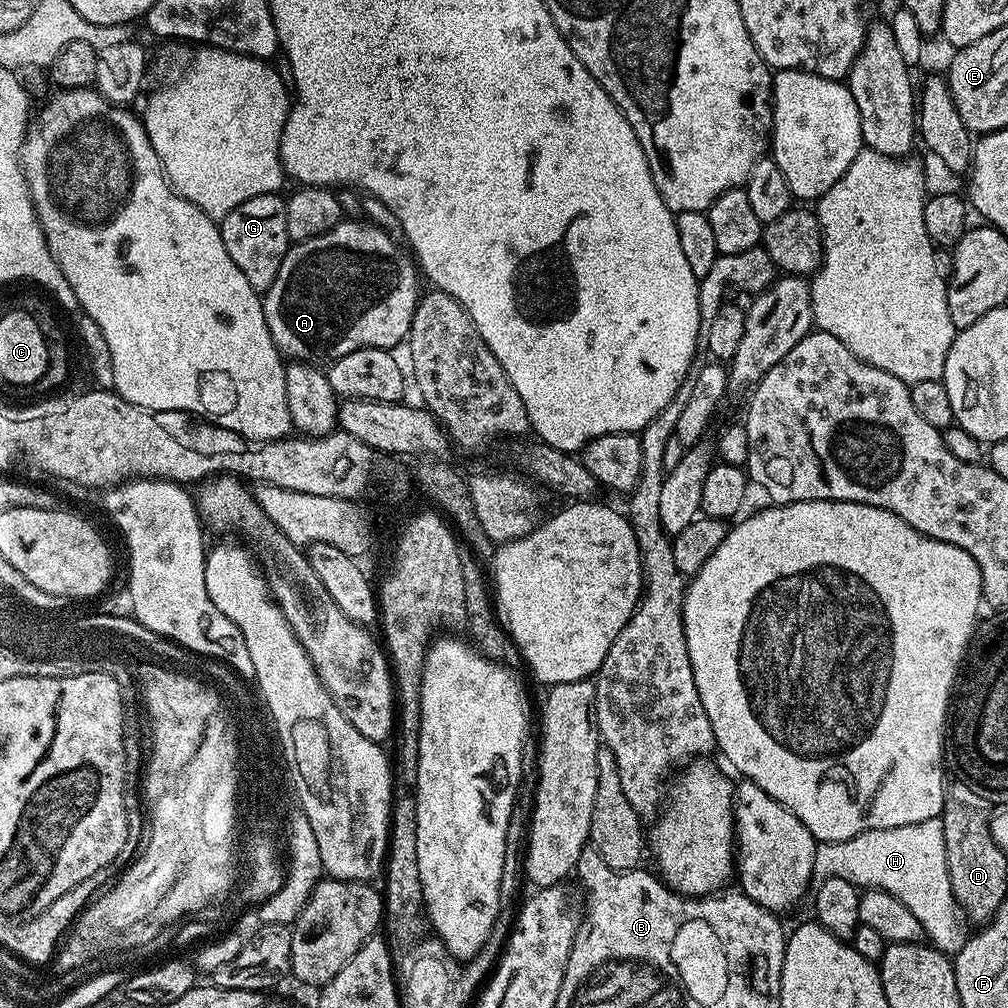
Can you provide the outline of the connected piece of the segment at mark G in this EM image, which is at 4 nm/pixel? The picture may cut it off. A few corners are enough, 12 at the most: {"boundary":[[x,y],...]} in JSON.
{"boundary":[[258,194],[219,225],[226,254],[267,292],[290,247],[285,197]]}

